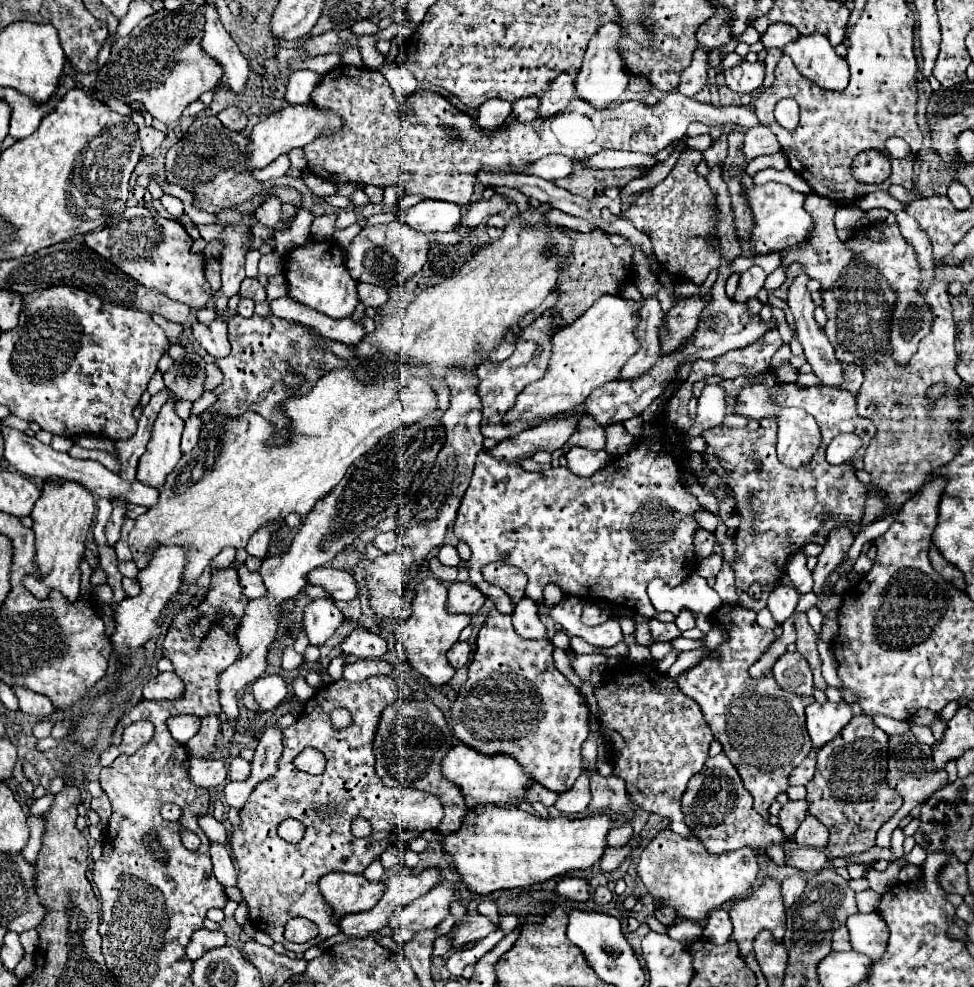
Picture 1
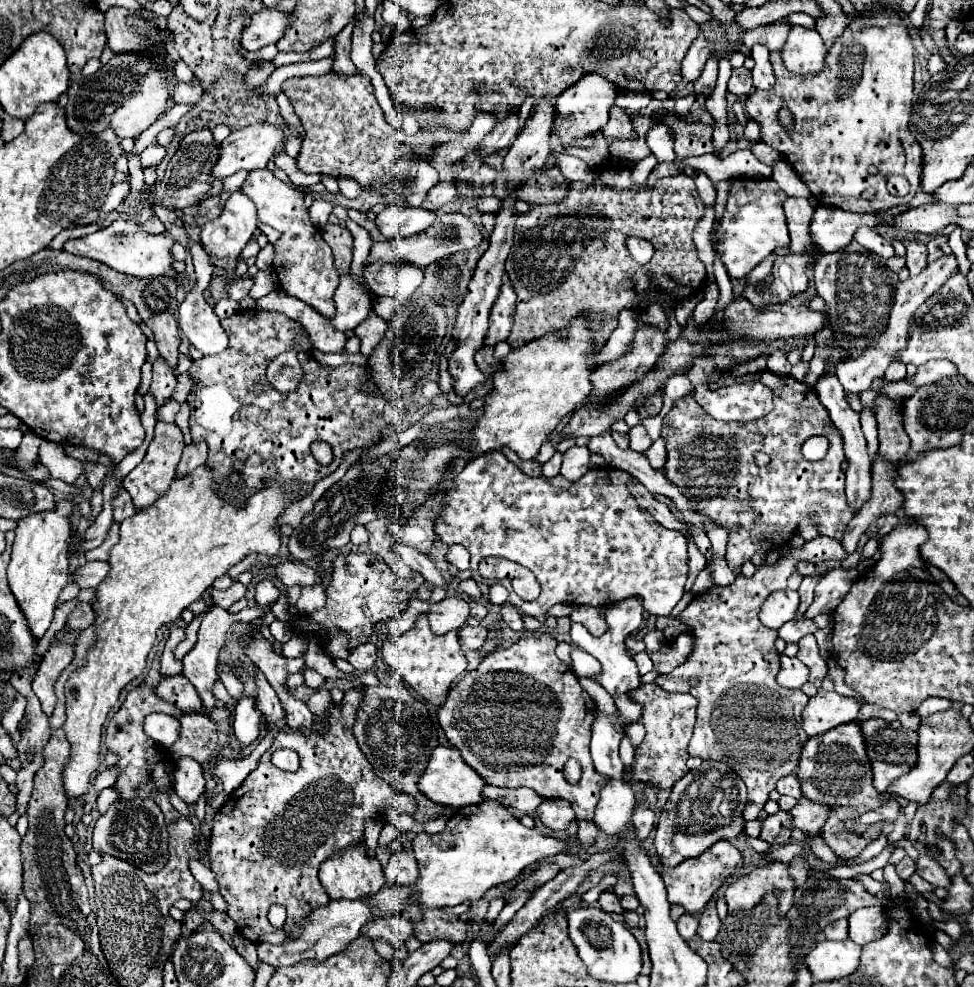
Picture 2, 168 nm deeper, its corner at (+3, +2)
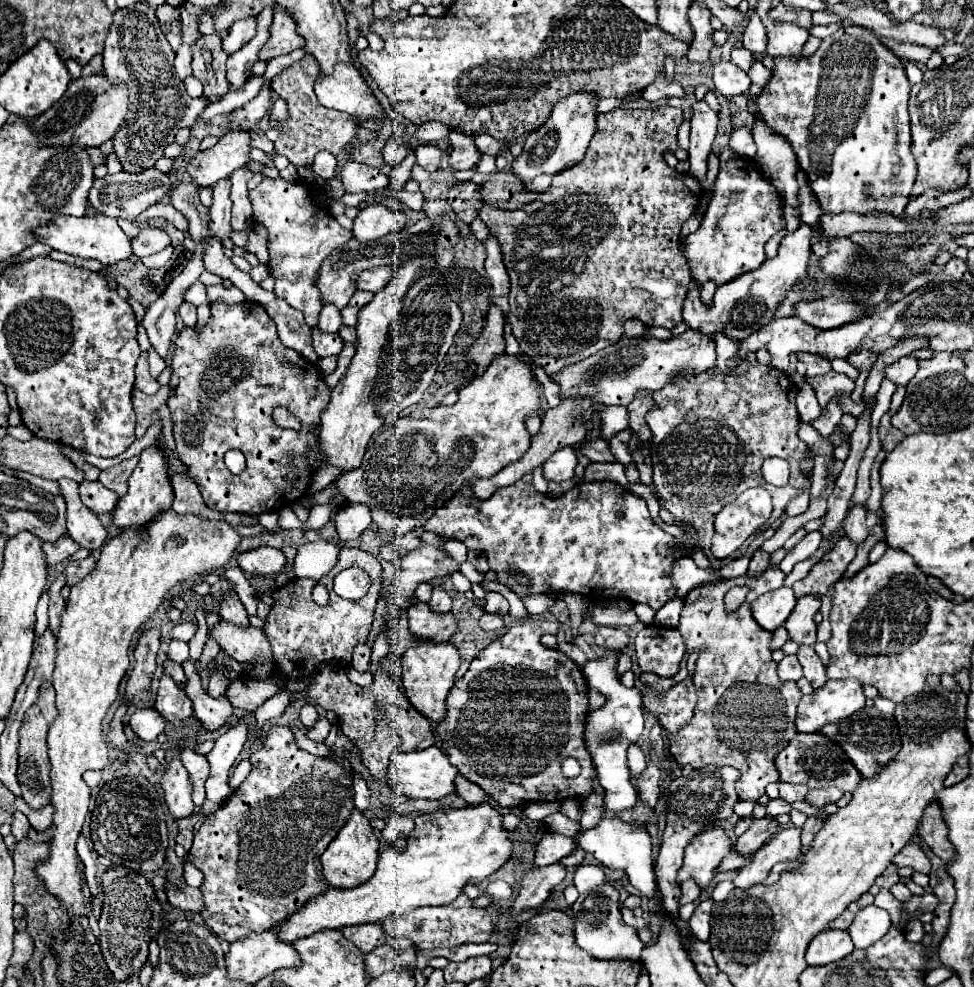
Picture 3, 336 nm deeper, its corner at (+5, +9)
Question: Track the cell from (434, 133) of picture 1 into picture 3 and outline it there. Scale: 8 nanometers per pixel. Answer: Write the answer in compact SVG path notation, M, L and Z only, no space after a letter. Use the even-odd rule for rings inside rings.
M305 54L299 62L291 64L289 68L285 68L279 76L271 80L271 90L279 94L281 98L285 98L289 106L289 120L285 124L279 124L281 128L285 128L285 134L275 142L275 148L277 148L277 154L287 156L291 164L297 168L311 166L315 154L321 150L329 150L331 154L339 156L353 142L361 126L359 120L353 120L353 116L345 112L321 108L313 90L319 76L321 76L321 70L319 70L317 60Z

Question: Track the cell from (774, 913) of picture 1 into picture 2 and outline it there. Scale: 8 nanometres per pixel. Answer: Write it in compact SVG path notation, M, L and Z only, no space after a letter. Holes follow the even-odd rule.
M773 861L763 867L757 867L751 873L729 883L729 887L725 889L729 909L751 909L767 893L777 895L781 915L791 909L795 881L789 875L789 863Z

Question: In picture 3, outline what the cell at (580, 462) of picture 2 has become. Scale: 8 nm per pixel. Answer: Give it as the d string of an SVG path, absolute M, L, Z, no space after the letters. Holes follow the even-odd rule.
M573 446L561 448L561 450L557 450L557 452L543 464L543 468L545 468L545 478L547 478L547 480L557 480L557 482L571 480L575 466L577 466L575 448L573 448Z

